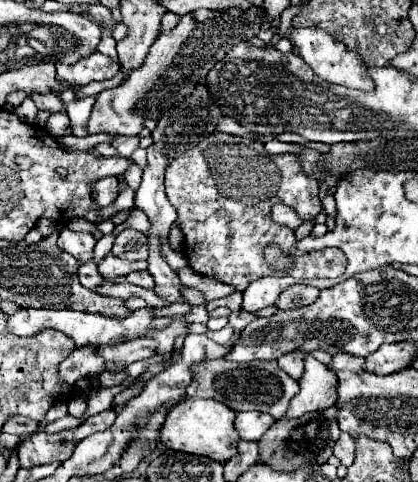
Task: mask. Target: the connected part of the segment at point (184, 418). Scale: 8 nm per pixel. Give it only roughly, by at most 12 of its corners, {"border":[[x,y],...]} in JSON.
{"border":[[210,399],[178,403],[160,429],[174,451],[234,457],[236,413]]}

